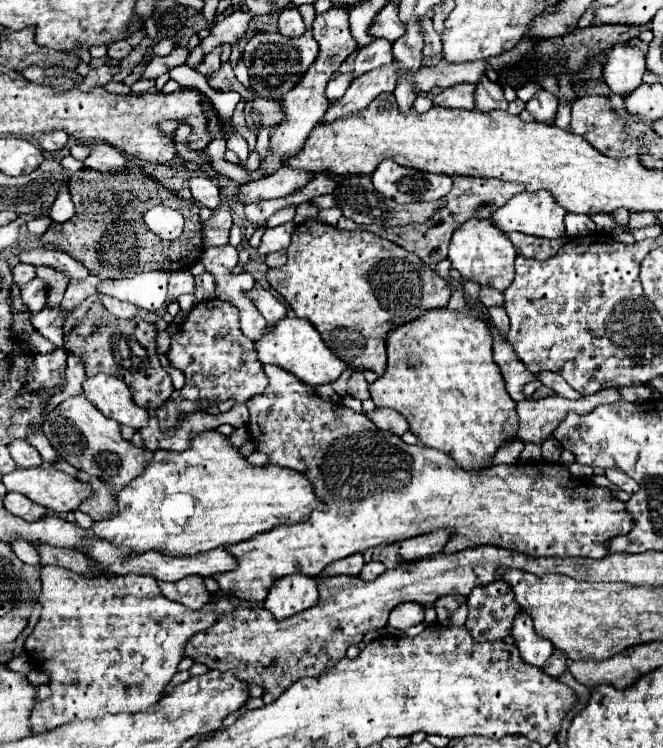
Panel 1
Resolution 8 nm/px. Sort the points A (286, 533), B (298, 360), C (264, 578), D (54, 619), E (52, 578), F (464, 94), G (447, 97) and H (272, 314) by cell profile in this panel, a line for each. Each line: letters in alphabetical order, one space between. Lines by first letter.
A C
B
D E
F G
H

